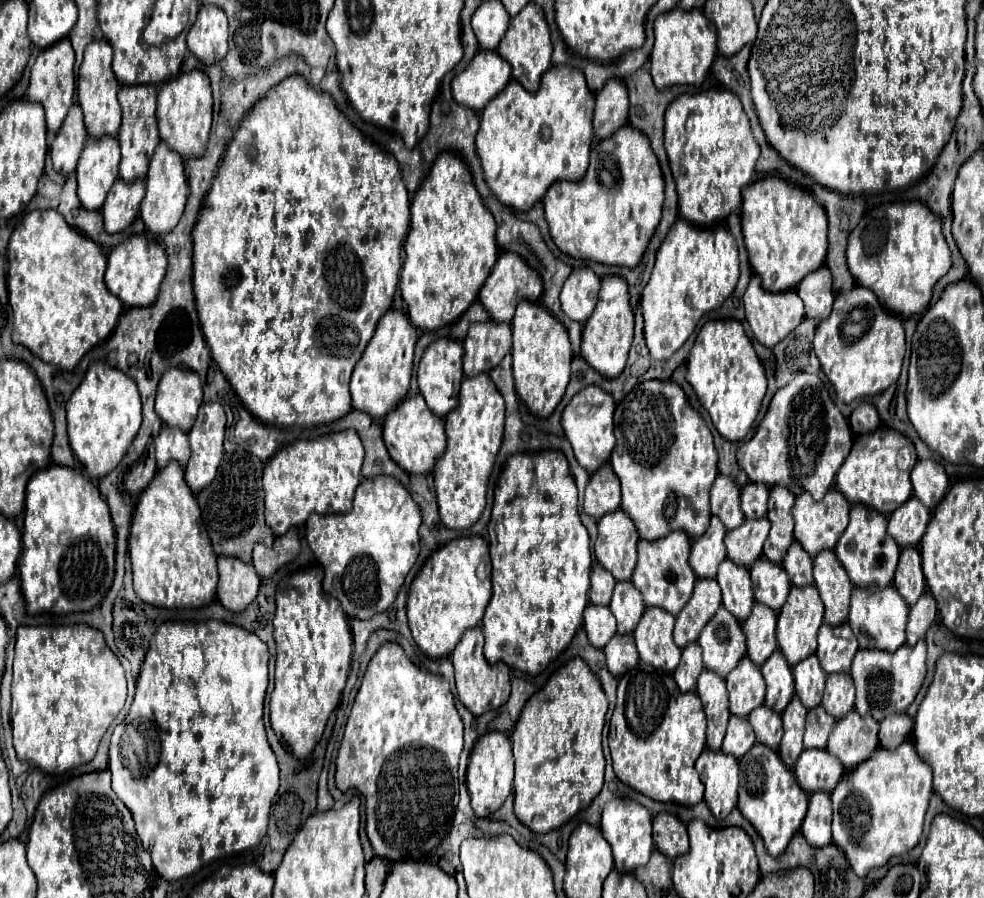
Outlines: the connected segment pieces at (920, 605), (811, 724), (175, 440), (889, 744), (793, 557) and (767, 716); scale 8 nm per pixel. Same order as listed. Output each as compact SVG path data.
M930 594L920 596L920 600L914 606L910 606L908 626L906 626L906 644L908 646L916 644L920 638L926 636L928 628L936 620L936 614L938 614L936 600Z
M822 706L808 710L804 748L826 748L826 740L828 740L828 734L832 732L834 722L836 720Z
M162 426L158 438L156 438L156 462L158 468L164 468L170 460L180 462L182 466L190 458L190 444L188 444L188 434L180 432L178 428L168 428Z
M890 714L880 722L880 746L894 750L912 732L912 718L908 714Z
M798 542L792 544L792 548L788 550L782 566L784 566L784 570L788 572L788 578L790 578L792 586L802 588L802 586L814 584L812 558L810 558L810 554L808 554Z
M758 706L748 716L748 722L752 724L752 728L756 732L756 740L760 744L778 750L780 738L782 738L782 718L780 718L780 714L772 712L766 706Z

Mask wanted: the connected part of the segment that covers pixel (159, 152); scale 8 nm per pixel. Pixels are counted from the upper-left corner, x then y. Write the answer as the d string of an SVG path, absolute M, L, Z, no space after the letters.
M160 142L150 162L148 180L146 180L146 196L140 206L140 216L142 216L146 230L154 236L164 236L172 232L184 212L186 198L188 198L188 182L184 174L184 158L172 148L168 148L168 144Z

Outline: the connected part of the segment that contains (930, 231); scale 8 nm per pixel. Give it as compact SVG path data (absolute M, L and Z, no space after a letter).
M922 202L890 204L868 212L852 232L846 256L856 284L870 288L880 304L902 320L928 306L934 284L952 266L940 218Z

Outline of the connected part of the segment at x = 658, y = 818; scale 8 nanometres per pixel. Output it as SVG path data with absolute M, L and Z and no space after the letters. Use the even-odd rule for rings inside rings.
M668 812L656 814L654 816L654 844L668 858L686 854L690 850L686 824Z

